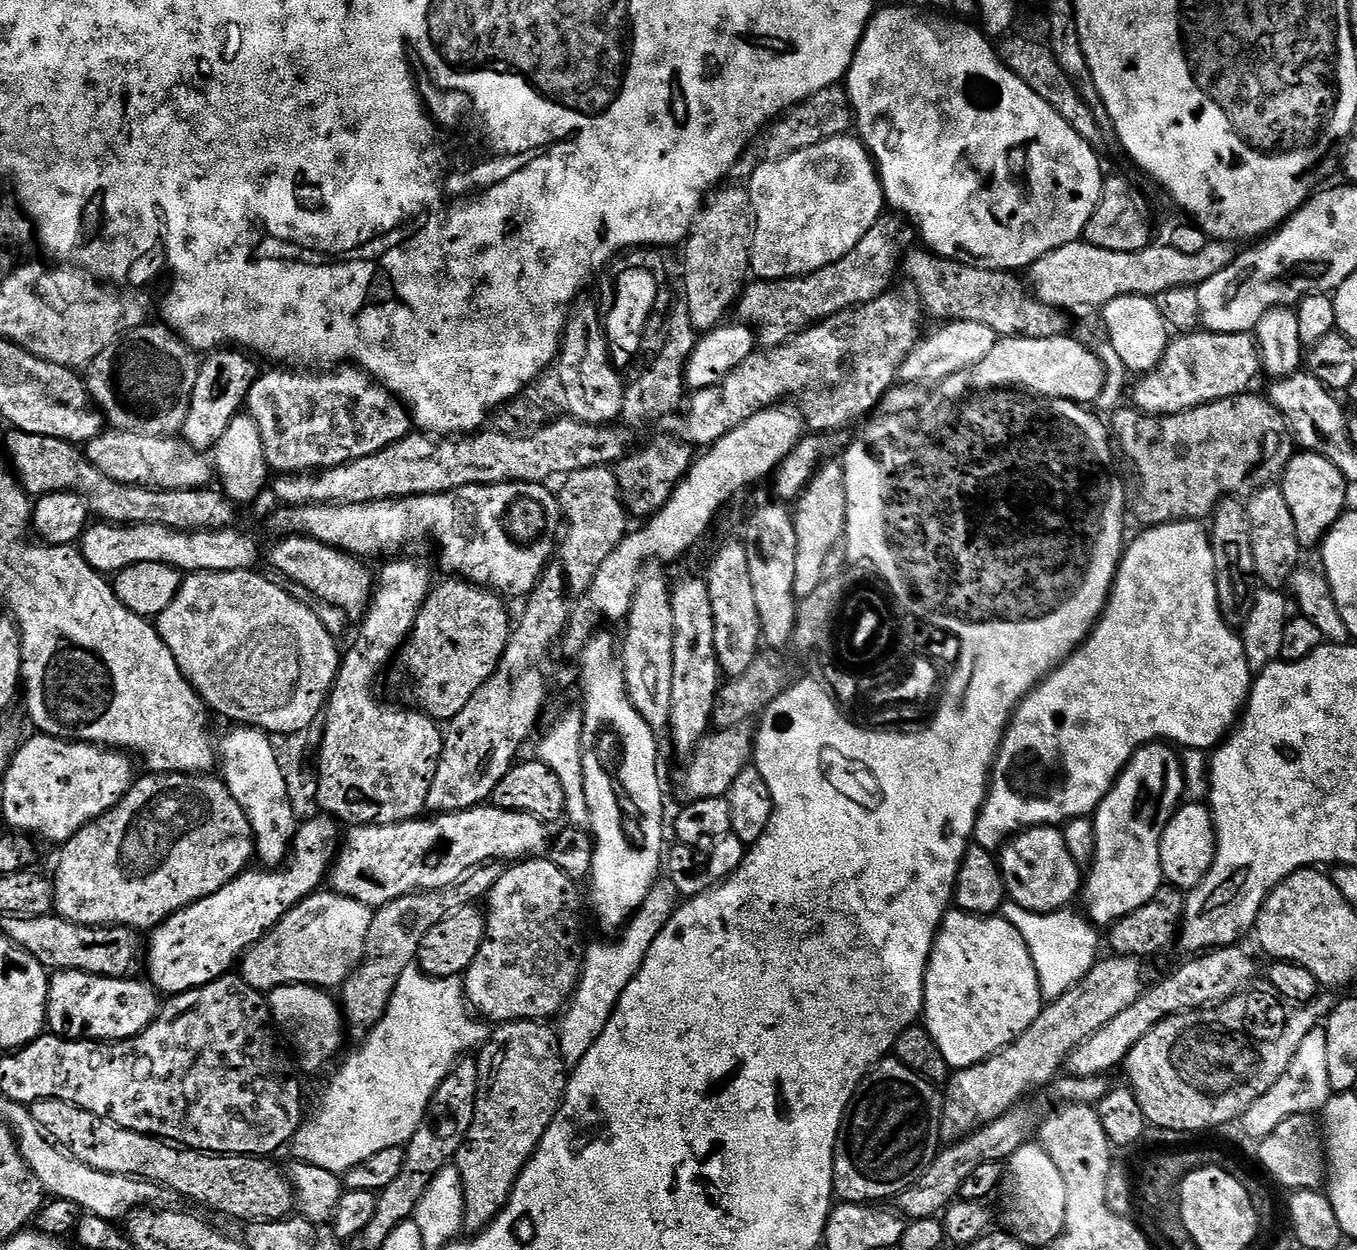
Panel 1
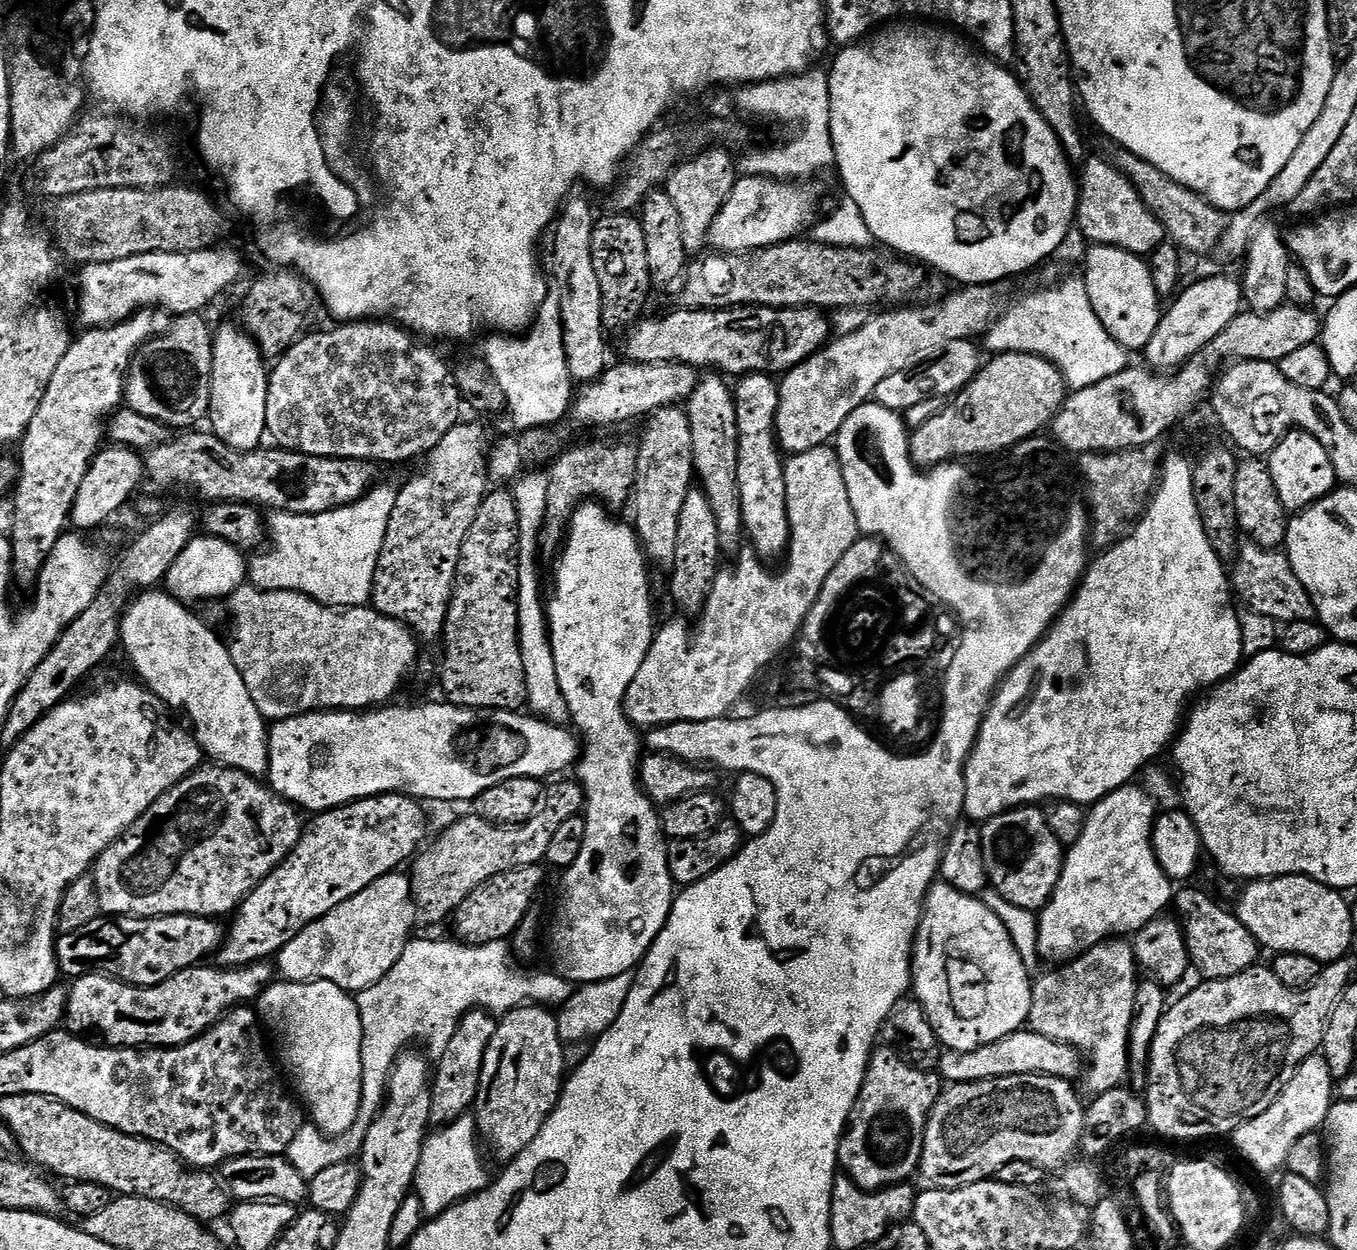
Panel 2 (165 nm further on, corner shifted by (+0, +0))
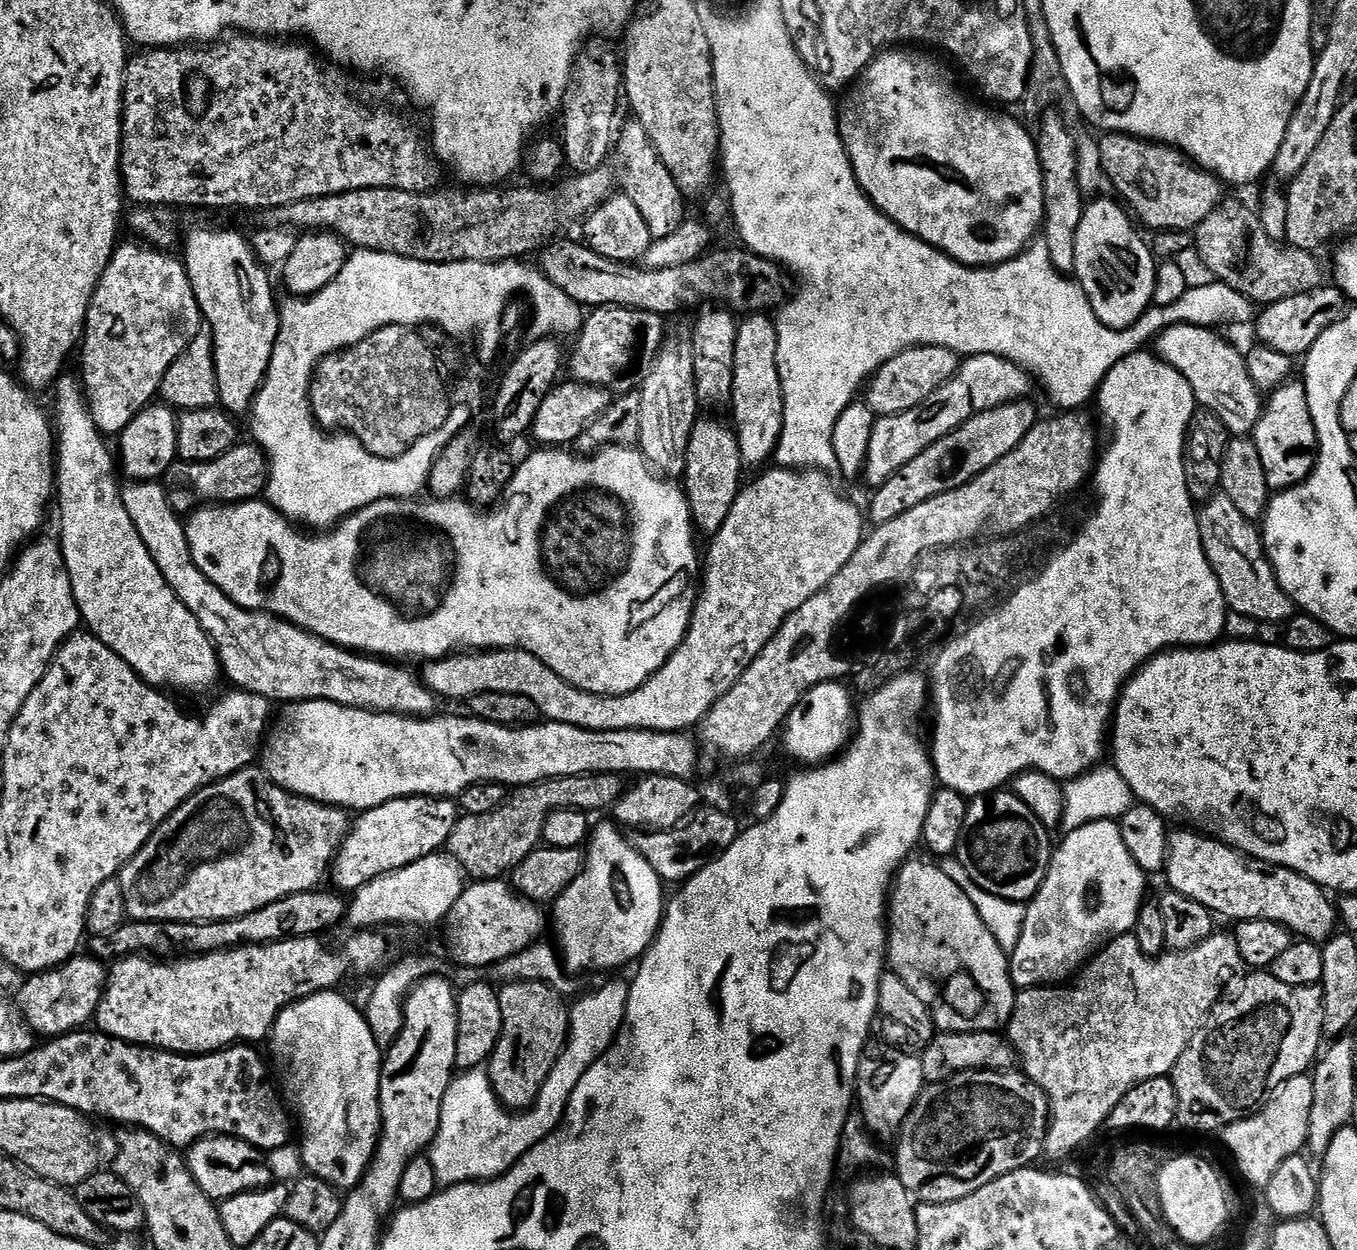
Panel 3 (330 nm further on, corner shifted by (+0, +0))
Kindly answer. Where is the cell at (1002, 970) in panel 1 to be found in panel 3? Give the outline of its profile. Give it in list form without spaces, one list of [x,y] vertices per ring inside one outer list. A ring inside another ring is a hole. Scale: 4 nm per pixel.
[[[909,859],[900,865],[900,870],[896,873],[896,879],[890,889],[890,903],[886,913],[886,923],[888,925],[887,963],[890,965],[891,971],[899,975],[902,982],[928,1007],[935,1027],[940,1032],[996,1032],[999,1029],[999,1024],[1000,1027],[1007,1025],[1008,1019],[1012,1017],[1012,1011],[1016,1005],[1018,989],[1012,982],[1009,953],[1004,952],[1002,946],[998,946],[994,934],[990,934],[986,922],[982,922],[978,910],[967,894],[963,892],[962,886],[954,882],[954,879],[947,877],[939,863],[932,862],[935,864],[927,864],[924,860],[916,859]]]

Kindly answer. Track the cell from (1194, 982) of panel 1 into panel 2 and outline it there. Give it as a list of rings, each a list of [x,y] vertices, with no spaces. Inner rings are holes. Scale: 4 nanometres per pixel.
[[[1021,1030],[1002,1038],[998,1042],[990,1042],[990,1046],[978,1046],[978,1050],[969,1052],[945,1051],[940,1057],[938,1076],[941,1081],[948,1084],[969,1084],[983,1080],[997,1080],[1011,1076],[1053,1076],[1069,1082],[1075,1081],[1082,1072],[1082,1056],[1076,1049],[1071,1048],[1066,1042],[1058,1042],[1054,1038],[1046,1038],[1046,1034],[1038,1034],[1031,1030]]]

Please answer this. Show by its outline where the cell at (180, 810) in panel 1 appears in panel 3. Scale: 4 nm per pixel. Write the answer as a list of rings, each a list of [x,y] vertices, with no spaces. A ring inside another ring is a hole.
[[[249,766],[240,772],[230,774],[226,778],[200,788],[178,810],[174,810],[164,821],[152,831],[152,837],[144,843],[142,850],[129,864],[122,869],[120,885],[124,891],[124,901],[128,907],[128,915],[133,921],[143,922],[207,922],[210,920],[229,920],[242,918],[242,914],[254,914],[254,910],[262,910],[262,906],[270,906],[270,902],[278,902],[278,898],[286,898],[290,894],[311,892],[317,887],[320,879],[329,875],[332,862],[340,845],[348,837],[350,816],[343,808],[334,804],[319,804],[317,800],[308,800],[304,796],[293,796],[280,788],[259,767]]]

